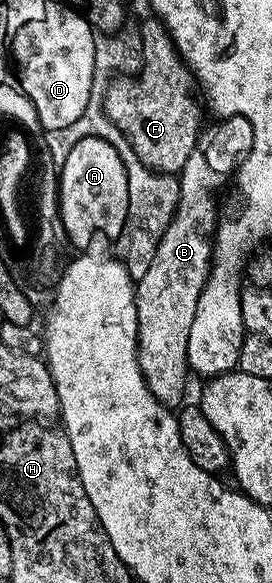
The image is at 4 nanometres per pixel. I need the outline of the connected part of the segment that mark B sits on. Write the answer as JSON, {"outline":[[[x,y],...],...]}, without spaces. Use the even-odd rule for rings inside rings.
{"outline":[[[225,118],[215,124],[213,130],[205,129],[201,133],[196,150],[190,152],[190,160],[186,160],[184,169],[180,171],[180,203],[176,214],[158,244],[158,252],[154,252],[154,264],[150,264],[146,276],[135,283],[138,364],[150,392],[169,408],[179,407],[185,401],[184,389],[190,379],[190,324],[194,324],[194,312],[198,312],[198,300],[208,282],[208,271],[212,269],[212,243],[218,213],[208,189],[219,184],[220,178],[216,174],[235,175],[242,159],[252,150],[254,140],[250,120]]]}

